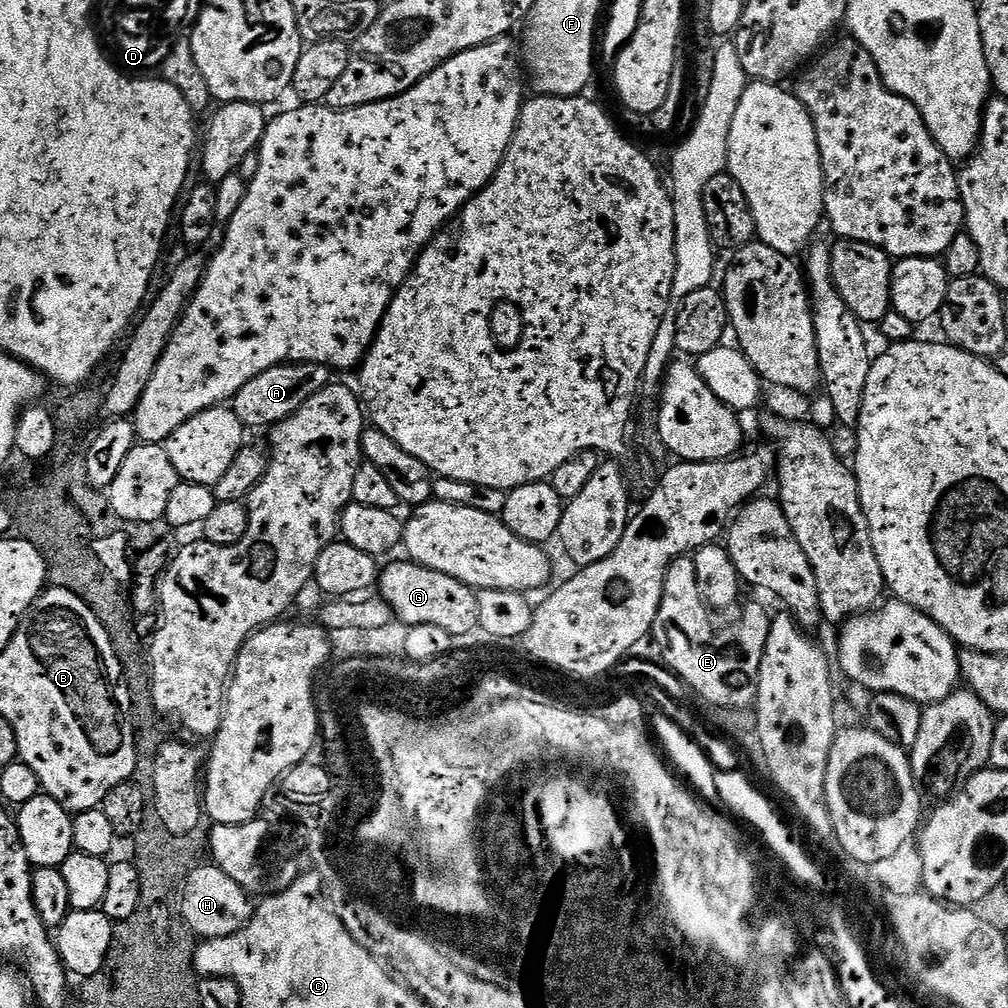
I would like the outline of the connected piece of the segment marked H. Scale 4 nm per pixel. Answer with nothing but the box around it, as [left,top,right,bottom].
[180,862,253,940]

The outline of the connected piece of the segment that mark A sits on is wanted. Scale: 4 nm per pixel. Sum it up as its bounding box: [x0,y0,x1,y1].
[230,364,333,430]

